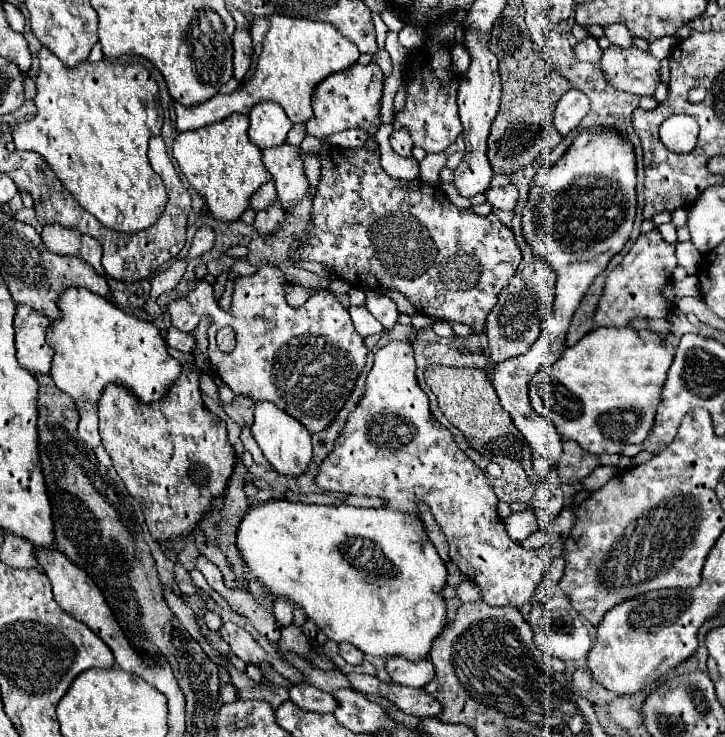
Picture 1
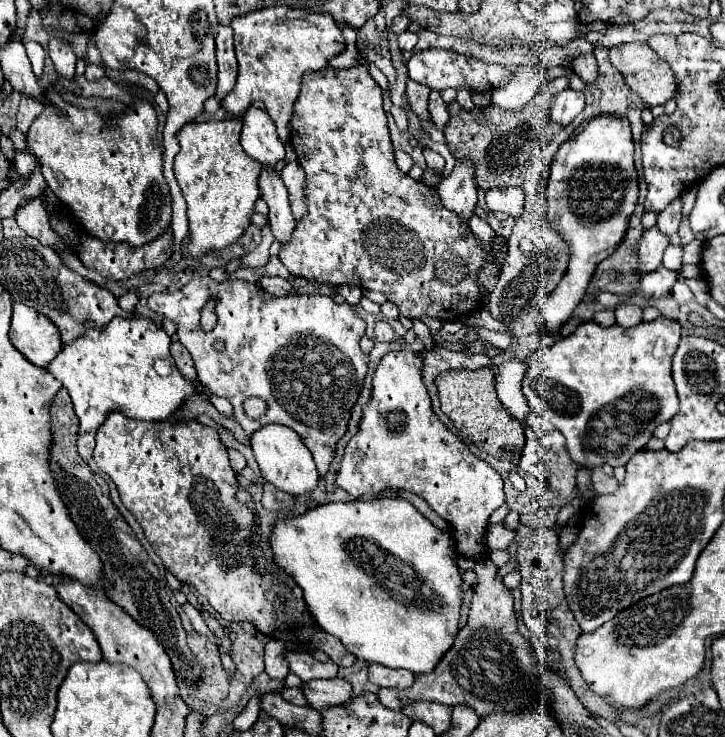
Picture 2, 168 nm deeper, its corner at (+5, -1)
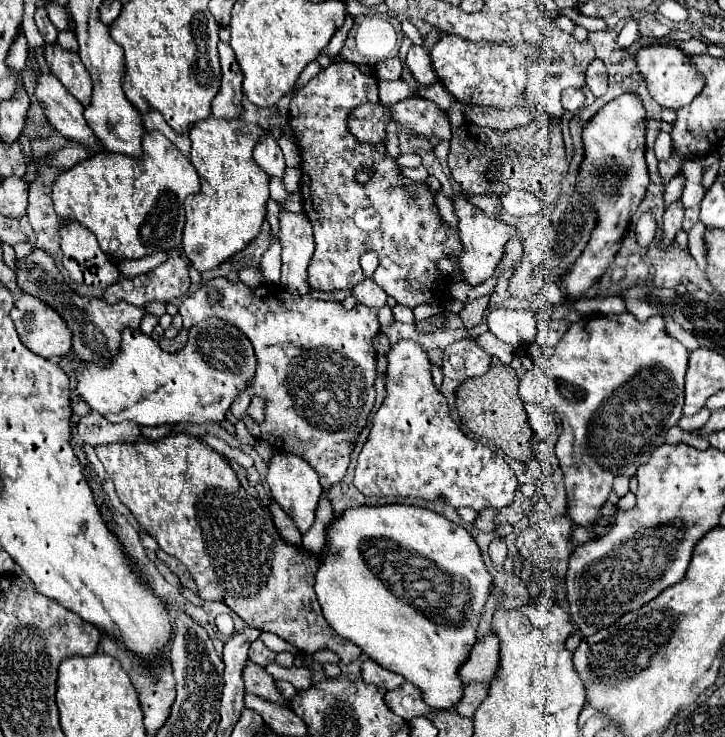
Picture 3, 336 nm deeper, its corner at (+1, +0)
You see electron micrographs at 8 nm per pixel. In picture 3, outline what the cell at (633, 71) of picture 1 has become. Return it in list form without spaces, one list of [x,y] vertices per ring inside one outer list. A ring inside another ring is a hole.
[[[658,45],[658,47],[642,47],[636,53],[636,65],[646,81],[648,93],[652,95],[652,99],[668,109],[680,109],[692,103],[692,99],[702,91],[702,75],[690,65],[688,57],[672,45]]]

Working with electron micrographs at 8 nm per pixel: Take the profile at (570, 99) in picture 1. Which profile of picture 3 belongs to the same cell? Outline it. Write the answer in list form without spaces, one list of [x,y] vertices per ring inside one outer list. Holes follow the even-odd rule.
[[[570,87],[570,89],[566,89],[566,91],[562,93],[562,107],[564,107],[568,113],[580,111],[580,107],[584,105],[584,101],[586,101],[586,97],[584,97],[584,93],[582,93],[580,89]]]

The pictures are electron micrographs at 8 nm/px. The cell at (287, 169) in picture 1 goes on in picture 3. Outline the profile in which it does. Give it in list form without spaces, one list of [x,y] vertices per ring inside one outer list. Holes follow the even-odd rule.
[[[280,211],[280,245],[282,245],[282,279],[286,291],[306,295],[310,291],[306,281],[306,267],[314,251],[312,229],[304,213]]]

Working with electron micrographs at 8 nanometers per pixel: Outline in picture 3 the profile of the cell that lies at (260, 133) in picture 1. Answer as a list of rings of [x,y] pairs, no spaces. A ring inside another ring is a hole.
[[[264,129],[262,139],[254,147],[254,161],[258,163],[258,167],[262,167],[272,177],[282,177],[284,175],[284,169],[286,169],[284,155],[282,155],[282,149],[280,149],[278,141],[272,137],[270,129]]]

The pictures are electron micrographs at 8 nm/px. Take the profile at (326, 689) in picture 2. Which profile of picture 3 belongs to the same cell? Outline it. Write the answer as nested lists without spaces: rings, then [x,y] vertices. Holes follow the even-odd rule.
[[[270,663],[270,665],[266,665],[266,671],[268,671],[274,679],[282,679],[282,681],[292,683],[298,691],[310,689],[310,687],[314,685],[314,683],[312,683],[314,667],[280,667],[280,665],[276,665],[276,663]]]

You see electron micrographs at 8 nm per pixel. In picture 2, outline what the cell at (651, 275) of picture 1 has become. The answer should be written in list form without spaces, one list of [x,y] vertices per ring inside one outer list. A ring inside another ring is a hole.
[[[652,226],[652,228],[644,230],[640,246],[638,246],[642,274],[648,274],[662,264],[662,254],[664,254],[664,248],[668,244],[670,244],[670,238],[666,234],[662,234],[658,230],[658,226]]]

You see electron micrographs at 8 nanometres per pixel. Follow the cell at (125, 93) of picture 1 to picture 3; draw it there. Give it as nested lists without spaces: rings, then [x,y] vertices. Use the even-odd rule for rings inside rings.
[[[148,131],[142,137],[142,157],[126,157],[122,153],[98,153],[86,161],[80,161],[70,171],[62,171],[52,185],[52,201],[58,217],[76,219],[88,227],[112,259],[140,259],[156,251],[170,251],[180,247],[184,229],[184,199],[198,191],[198,175],[170,139],[160,131]]]

